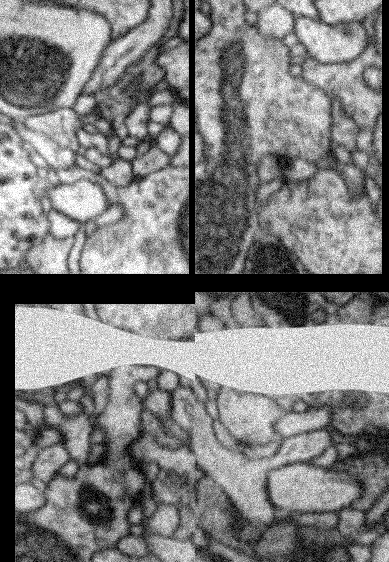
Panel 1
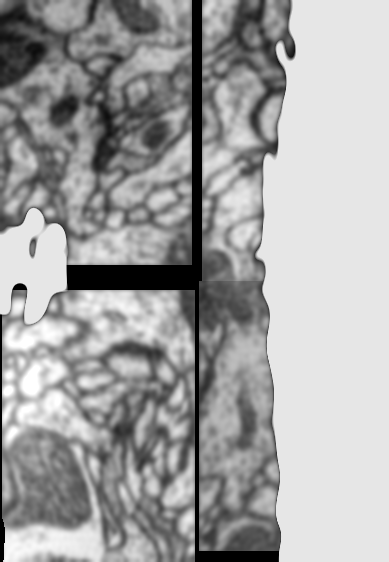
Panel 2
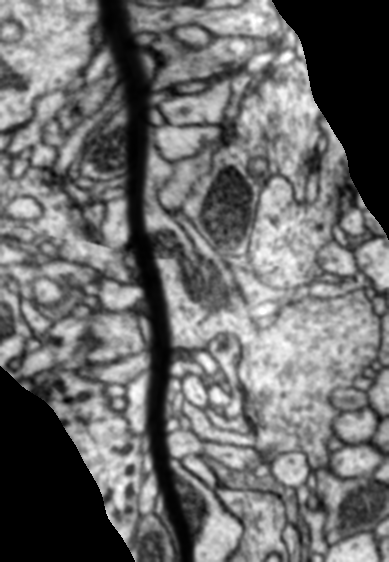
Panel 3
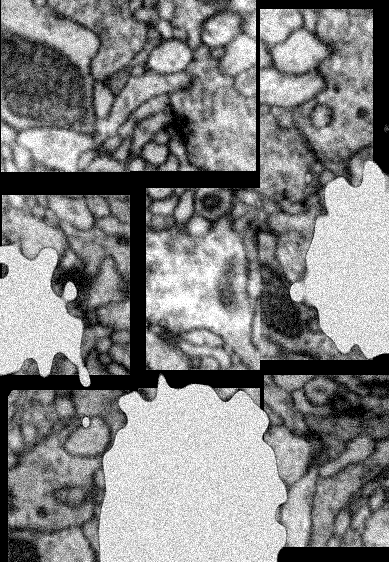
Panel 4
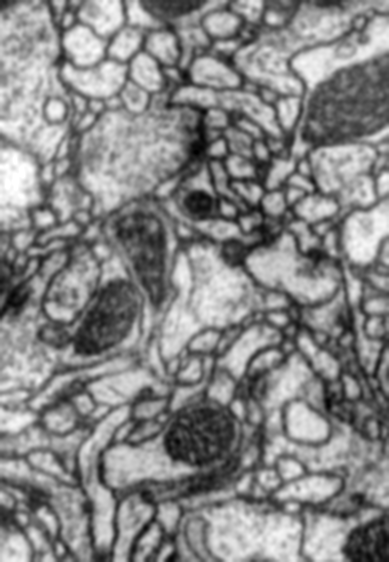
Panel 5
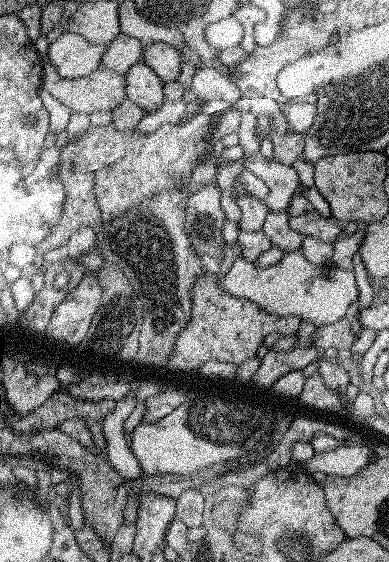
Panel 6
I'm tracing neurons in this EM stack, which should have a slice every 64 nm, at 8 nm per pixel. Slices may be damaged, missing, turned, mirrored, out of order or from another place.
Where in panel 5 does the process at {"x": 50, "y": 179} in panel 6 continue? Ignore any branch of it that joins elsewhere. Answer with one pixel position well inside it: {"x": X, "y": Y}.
{"x": 64, "y": 197}

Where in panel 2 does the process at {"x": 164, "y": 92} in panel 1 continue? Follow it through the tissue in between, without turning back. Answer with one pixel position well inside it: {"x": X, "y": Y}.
{"x": 185, "y": 426}

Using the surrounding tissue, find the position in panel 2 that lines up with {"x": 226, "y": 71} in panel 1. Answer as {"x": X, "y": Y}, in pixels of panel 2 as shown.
{"x": 242, "y": 425}

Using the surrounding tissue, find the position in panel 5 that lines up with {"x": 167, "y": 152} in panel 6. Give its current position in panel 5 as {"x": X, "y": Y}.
{"x": 150, "y": 141}

